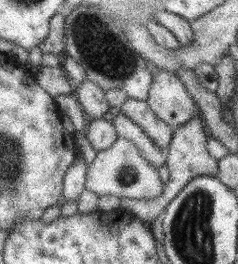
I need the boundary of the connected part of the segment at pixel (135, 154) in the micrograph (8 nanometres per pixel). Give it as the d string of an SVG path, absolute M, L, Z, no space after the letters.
M117 137L105 150L97 151L87 167L85 189L99 195L116 195L132 199L154 199L162 195L164 187L158 170L138 151L132 140Z

